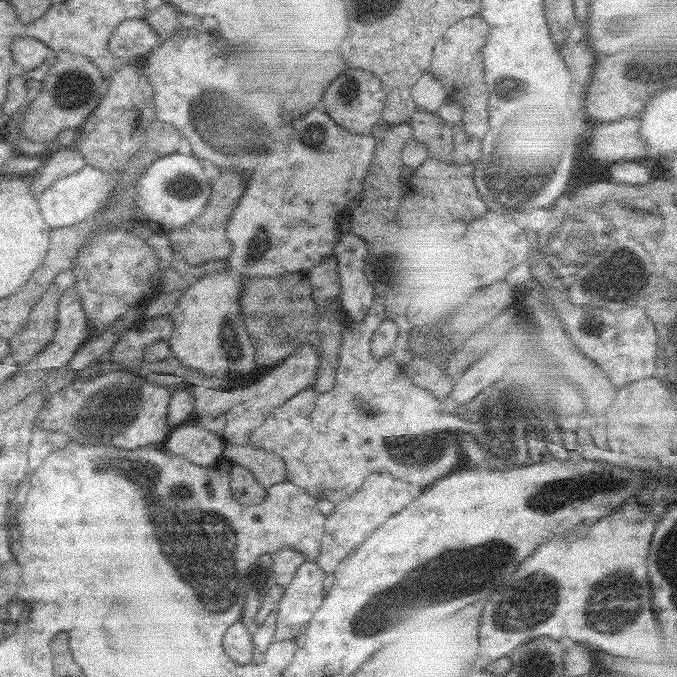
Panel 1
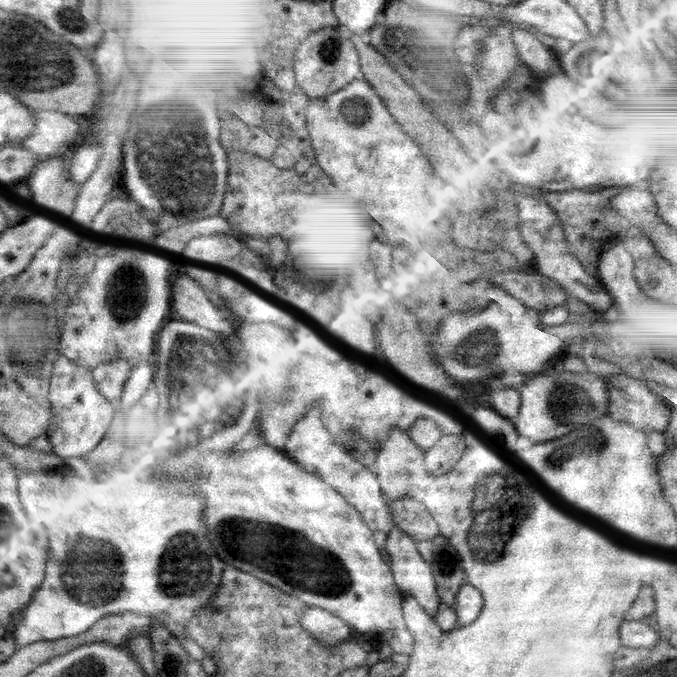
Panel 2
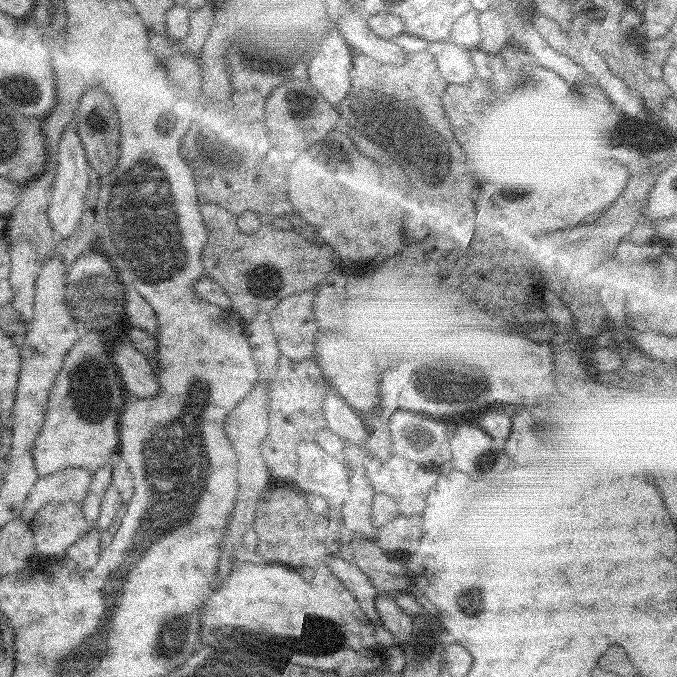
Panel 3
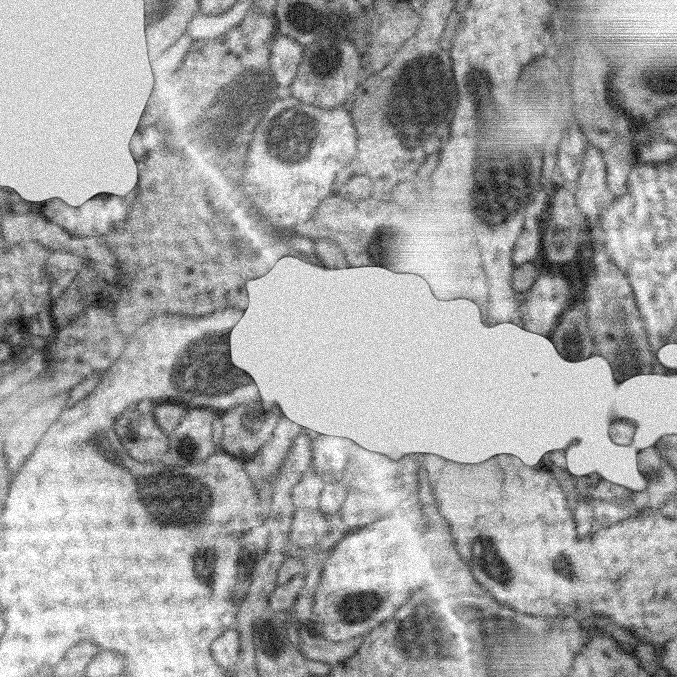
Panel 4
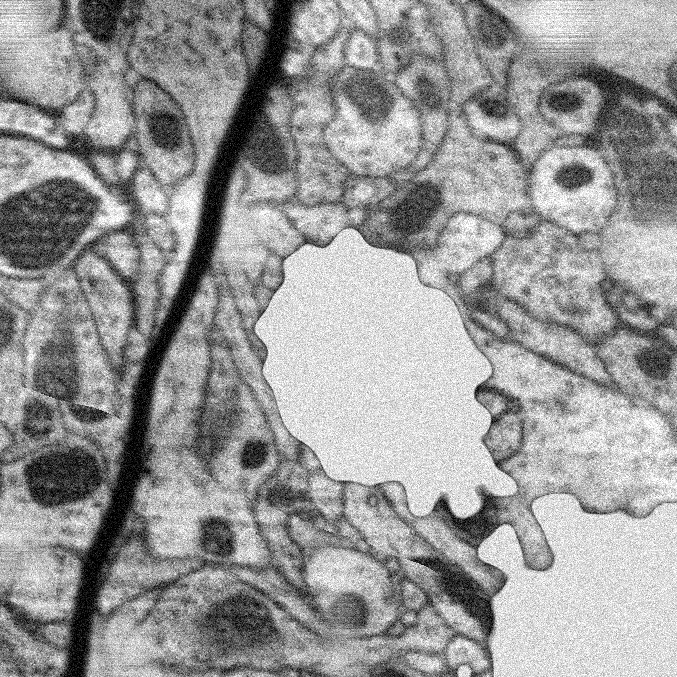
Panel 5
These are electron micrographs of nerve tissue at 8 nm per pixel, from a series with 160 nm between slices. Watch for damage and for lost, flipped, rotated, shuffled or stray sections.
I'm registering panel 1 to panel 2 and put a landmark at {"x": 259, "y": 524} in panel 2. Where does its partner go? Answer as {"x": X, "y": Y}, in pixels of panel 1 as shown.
{"x": 439, "y": 558}

